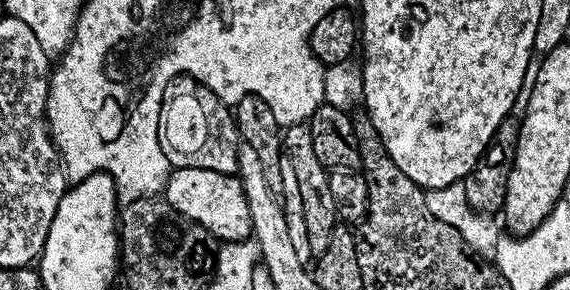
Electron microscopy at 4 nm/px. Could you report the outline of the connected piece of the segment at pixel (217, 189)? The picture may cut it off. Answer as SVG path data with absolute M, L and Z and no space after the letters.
M178 169L169 172L167 182L162 190L163 200L167 201L183 220L192 225L202 226L213 238L221 237L224 243L235 243L252 237L252 224L250 223L250 209L246 203L244 188L239 176L231 173L219 173L209 169Z

